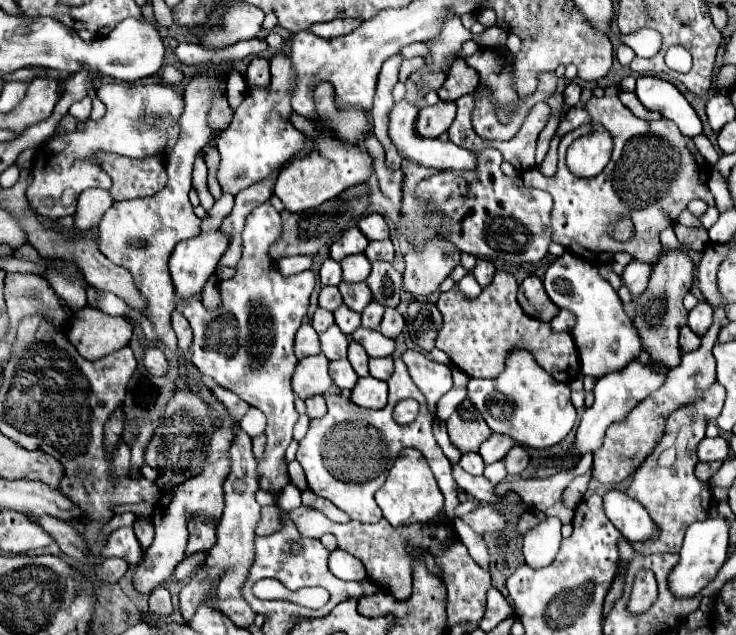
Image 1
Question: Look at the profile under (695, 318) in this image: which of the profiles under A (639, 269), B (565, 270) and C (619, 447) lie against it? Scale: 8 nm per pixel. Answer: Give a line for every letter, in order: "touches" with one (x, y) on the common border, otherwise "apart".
A: apart
B: apart
C: touches (709, 328)

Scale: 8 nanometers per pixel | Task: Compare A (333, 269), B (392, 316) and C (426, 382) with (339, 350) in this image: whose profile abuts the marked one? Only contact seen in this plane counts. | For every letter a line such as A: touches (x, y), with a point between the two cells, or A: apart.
A: apart
B: apart
C: apart

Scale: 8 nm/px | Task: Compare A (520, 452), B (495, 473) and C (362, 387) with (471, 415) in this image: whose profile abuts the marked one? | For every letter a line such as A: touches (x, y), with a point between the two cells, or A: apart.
A: apart
B: apart
C: apart

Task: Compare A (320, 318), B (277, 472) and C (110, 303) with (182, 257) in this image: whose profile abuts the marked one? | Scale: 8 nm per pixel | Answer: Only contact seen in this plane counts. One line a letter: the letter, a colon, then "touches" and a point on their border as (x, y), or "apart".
A: apart
B: touches (190, 297)
C: apart

